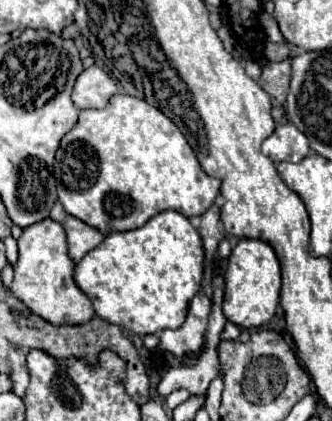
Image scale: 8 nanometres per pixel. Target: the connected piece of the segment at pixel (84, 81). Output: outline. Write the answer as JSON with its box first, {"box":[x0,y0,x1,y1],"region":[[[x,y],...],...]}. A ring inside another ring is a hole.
{"box":[72,66,120,110],"region":[[[90,66],[76,78],[72,100],[80,110],[104,108],[116,92],[120,92],[118,82],[100,66]]]}

